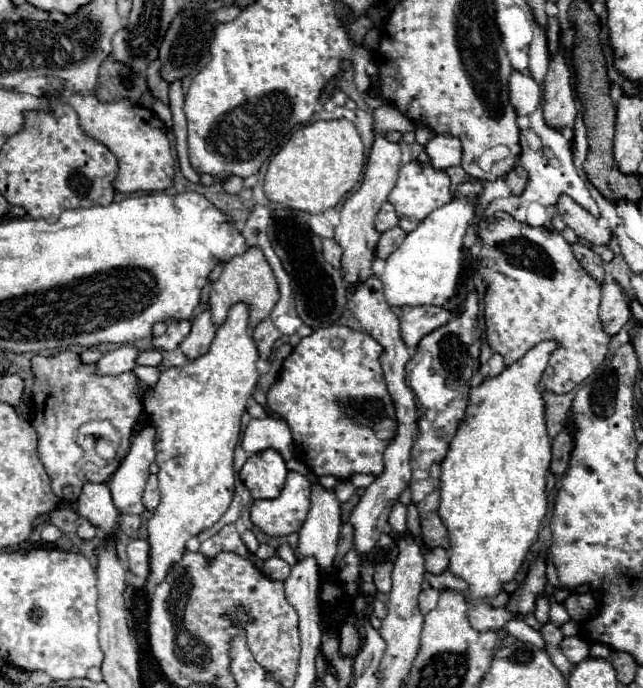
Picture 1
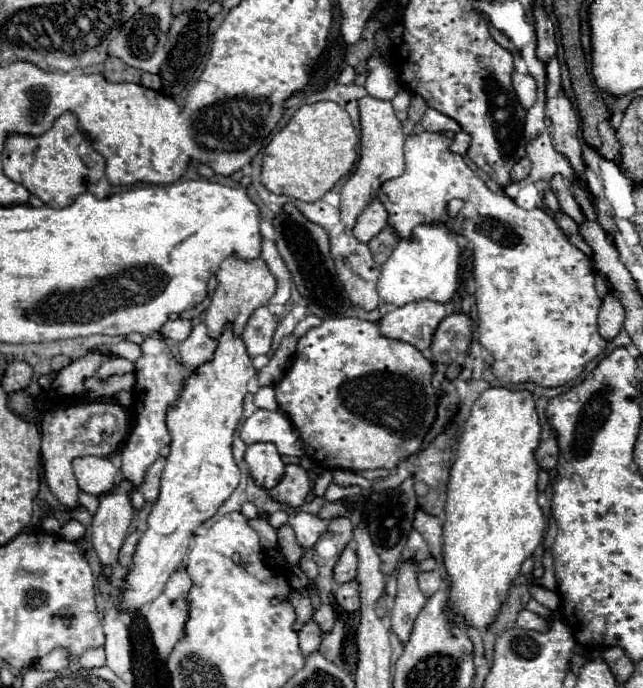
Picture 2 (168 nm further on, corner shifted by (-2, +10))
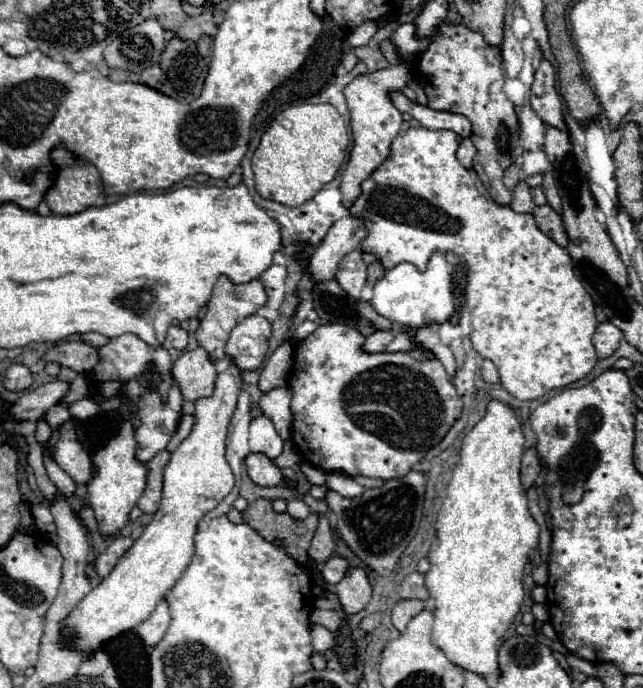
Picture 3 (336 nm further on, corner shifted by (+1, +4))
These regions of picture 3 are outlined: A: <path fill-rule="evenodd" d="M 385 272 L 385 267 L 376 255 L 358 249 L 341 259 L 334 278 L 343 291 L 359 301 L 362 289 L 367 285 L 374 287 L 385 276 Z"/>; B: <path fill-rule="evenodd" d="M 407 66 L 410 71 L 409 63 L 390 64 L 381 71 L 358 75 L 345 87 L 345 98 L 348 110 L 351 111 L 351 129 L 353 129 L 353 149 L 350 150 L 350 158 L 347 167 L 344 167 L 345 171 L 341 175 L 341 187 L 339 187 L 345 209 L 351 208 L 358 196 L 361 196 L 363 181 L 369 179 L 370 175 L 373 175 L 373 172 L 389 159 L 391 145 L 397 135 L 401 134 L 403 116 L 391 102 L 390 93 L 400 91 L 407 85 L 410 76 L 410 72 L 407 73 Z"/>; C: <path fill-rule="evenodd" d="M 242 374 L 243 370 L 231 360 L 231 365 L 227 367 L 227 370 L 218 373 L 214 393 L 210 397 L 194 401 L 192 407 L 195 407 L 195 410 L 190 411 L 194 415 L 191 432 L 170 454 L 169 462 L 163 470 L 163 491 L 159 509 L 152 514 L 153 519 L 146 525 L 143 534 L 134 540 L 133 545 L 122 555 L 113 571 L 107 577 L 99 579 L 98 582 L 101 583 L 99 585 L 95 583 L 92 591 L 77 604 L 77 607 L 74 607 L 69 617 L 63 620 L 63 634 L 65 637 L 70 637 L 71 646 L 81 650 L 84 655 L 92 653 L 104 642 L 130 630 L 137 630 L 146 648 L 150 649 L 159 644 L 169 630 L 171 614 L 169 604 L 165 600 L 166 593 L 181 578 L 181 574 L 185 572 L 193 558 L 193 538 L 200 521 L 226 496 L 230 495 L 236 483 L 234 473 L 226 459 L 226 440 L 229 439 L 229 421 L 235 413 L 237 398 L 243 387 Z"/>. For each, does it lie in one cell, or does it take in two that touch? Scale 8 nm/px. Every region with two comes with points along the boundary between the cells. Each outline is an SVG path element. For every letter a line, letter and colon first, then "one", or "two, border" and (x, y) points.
A: two, border (362, 252), (361, 258), (366, 266), (366, 282), (368, 284)
B: one
C: two, border (164, 598), (137, 626), (137, 629)

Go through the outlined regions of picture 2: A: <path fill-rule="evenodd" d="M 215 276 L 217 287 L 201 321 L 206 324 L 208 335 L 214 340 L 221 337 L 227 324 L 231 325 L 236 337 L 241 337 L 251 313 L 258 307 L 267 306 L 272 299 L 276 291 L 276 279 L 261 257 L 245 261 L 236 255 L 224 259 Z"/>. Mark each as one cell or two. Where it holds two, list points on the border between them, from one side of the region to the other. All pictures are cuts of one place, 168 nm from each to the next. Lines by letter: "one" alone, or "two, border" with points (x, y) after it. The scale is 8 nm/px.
A: one

